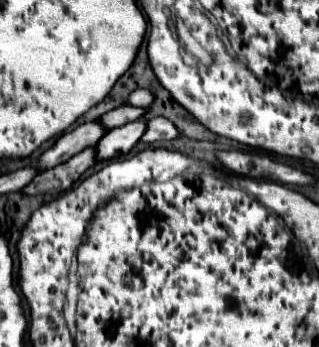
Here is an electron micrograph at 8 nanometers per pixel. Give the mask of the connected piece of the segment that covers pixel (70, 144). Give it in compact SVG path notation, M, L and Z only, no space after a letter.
M98 120L80 124L72 132L66 132L62 138L58 138L58 142L40 156L40 164L38 166L42 170L54 168L54 166L66 162L68 158L72 158L74 154L82 152L84 148L96 146L96 142L100 142L100 138L106 132L108 132L108 128L102 126L102 122L98 122Z

